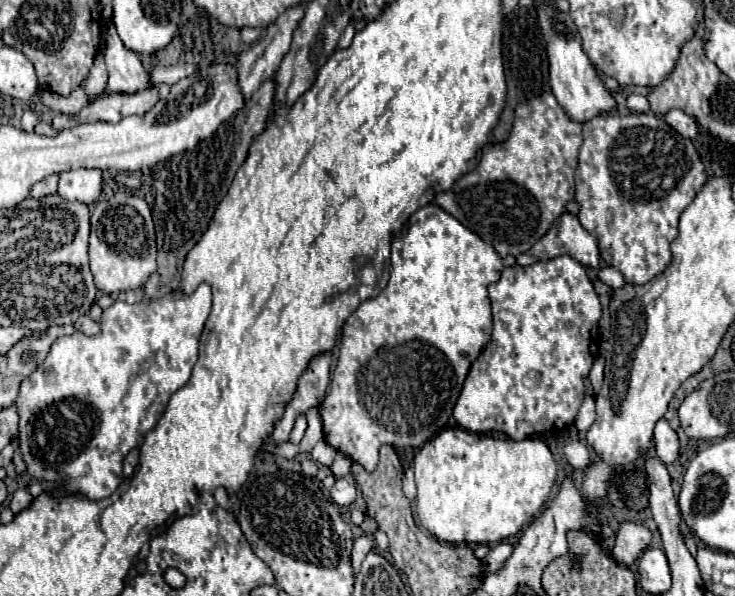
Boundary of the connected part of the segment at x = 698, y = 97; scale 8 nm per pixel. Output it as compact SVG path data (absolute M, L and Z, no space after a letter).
M693 36L683 48L681 48L681 54L679 54L679 60L675 64L675 68L671 70L671 74L659 84L655 86L649 94L647 94L647 100L649 100L649 106L651 110L657 114L657 116L663 116L667 110L671 108L681 108L685 114L689 114L691 118L697 120L699 128L709 128L711 124L711 108L709 108L709 98L711 94L717 90L717 84L719 84L719 68L707 60L705 56L705 50L703 50L703 40L699 36Z

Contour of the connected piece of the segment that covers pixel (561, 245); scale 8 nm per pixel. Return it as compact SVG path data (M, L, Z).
M565 212L561 214L549 232L517 258L519 266L535 264L537 260L549 260L561 254L573 256L577 262L589 268L599 268L599 246L597 240L581 226L577 216Z

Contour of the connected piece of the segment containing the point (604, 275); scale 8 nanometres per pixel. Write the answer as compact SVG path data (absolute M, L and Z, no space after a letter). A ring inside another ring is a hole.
M607 266L607 268L601 268L601 270L599 270L599 274L597 274L597 278L599 278L601 282L605 282L607 286L611 286L611 288L621 288L621 286L625 284L625 280L623 280L623 274L621 274L619 270L611 268L611 266Z

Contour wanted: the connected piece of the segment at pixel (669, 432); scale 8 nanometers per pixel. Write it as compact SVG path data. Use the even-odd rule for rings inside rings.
M661 418L655 424L653 442L655 442L657 456L661 458L663 464L671 464L671 462L677 460L677 456L679 456L679 438L677 438L677 432L667 424L665 418Z

